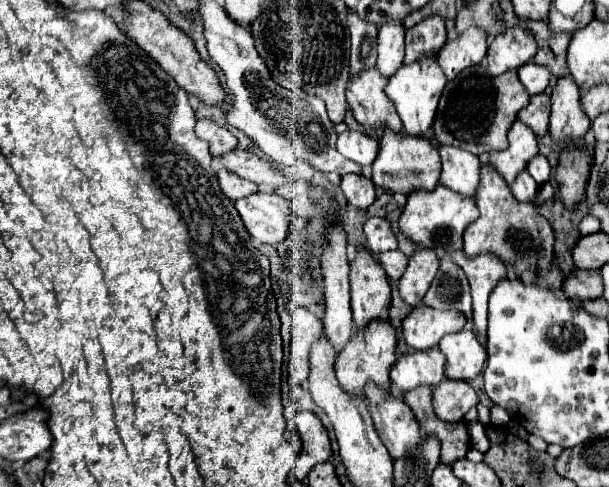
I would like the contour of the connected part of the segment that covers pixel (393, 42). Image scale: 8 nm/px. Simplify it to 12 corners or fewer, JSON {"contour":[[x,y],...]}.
{"contour":[[379,27],[377,71],[387,79],[403,63],[405,27]]}

